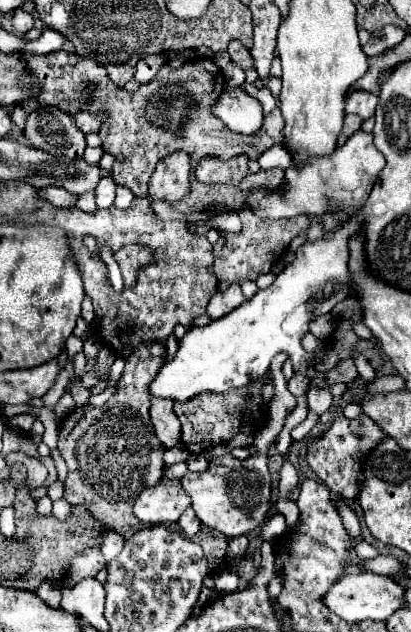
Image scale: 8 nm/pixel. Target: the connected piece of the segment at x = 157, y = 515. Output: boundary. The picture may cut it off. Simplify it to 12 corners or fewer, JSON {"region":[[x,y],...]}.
{"region":[[178,479],[144,489],[134,515],[144,525],[172,525],[190,507]]}

